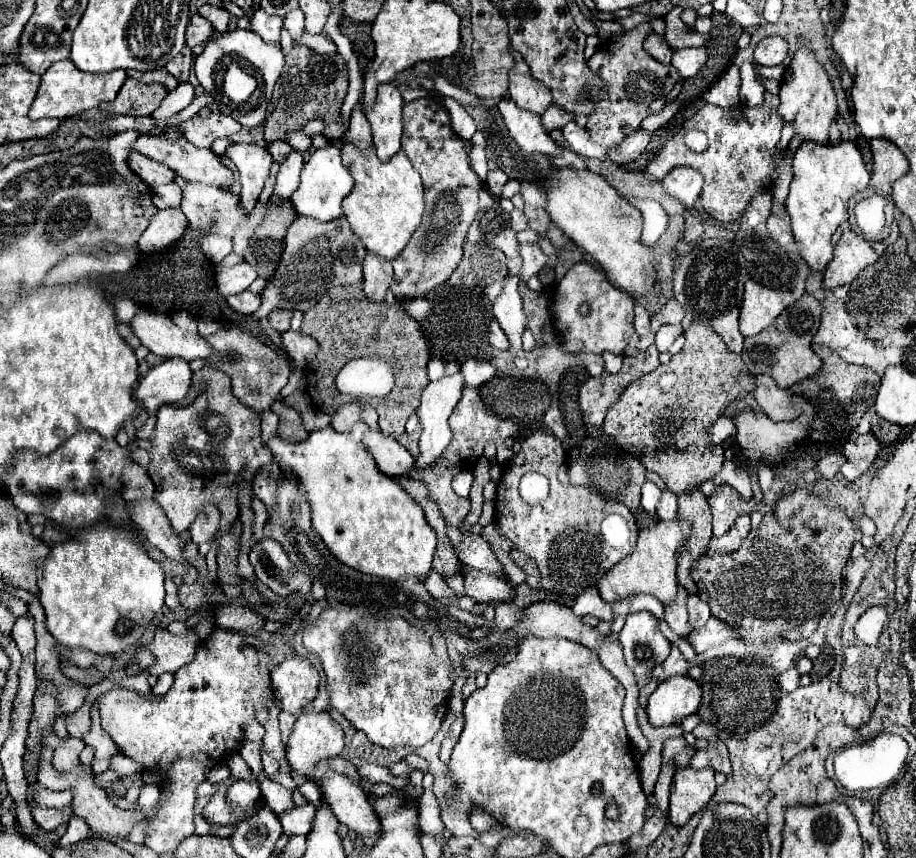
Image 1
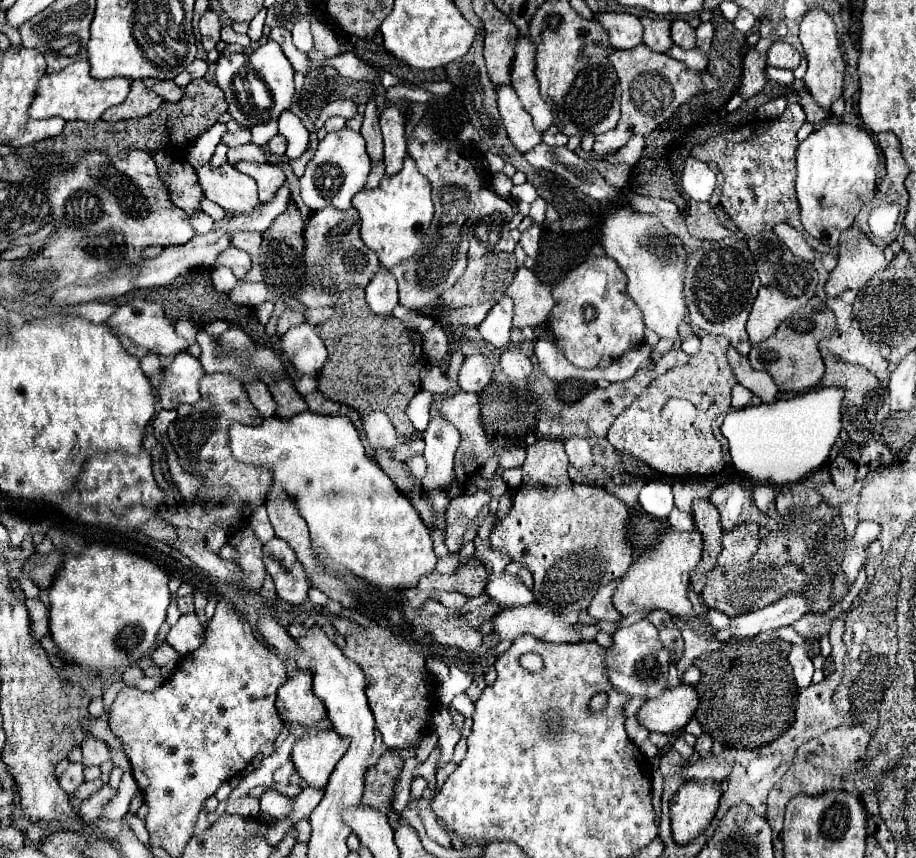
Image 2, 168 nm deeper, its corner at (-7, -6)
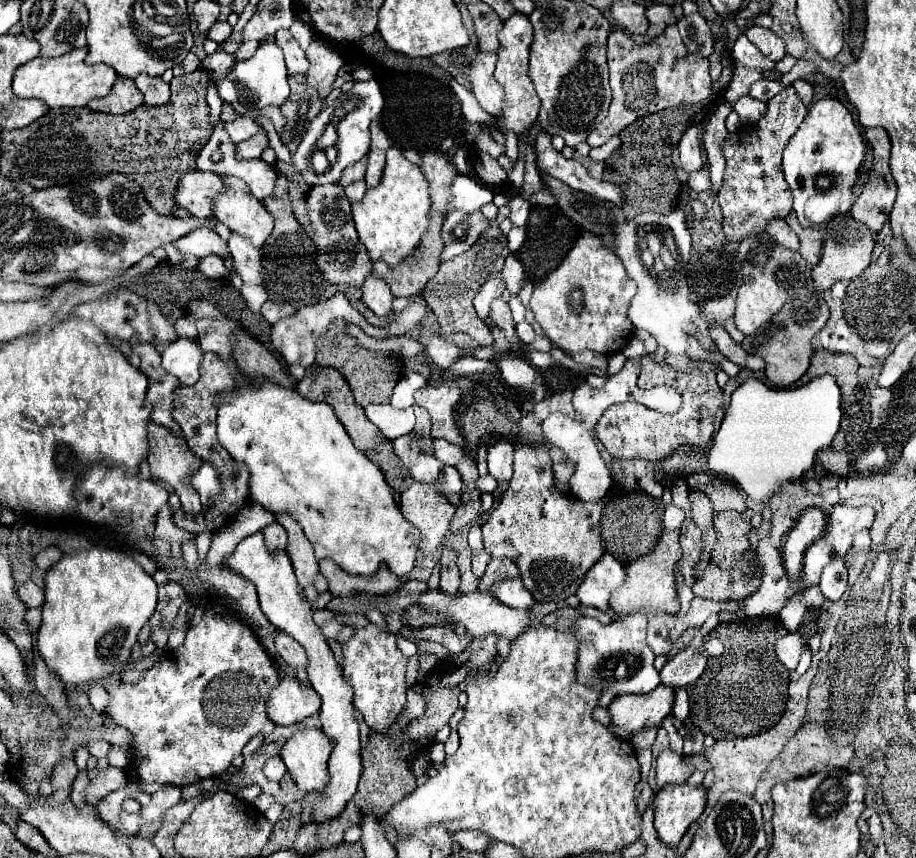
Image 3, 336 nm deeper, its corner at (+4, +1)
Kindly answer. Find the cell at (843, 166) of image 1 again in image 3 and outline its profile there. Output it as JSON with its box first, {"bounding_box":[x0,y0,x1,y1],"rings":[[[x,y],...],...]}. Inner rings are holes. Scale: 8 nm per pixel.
{"bounding_box":[783,97,863,227],"rings":[[[831,97],[815,101],[783,151],[783,173],[793,191],[793,209],[803,227],[823,227],[831,217],[845,215],[849,211],[855,201],[851,187],[855,183],[863,155],[863,137],[851,111],[841,101]],[[819,175],[829,175],[833,185],[825,191],[819,189],[815,185]]]}

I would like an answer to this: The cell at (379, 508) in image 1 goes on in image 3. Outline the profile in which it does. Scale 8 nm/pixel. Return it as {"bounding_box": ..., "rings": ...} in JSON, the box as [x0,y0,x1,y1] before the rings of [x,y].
{"bounding_box":[217,381,417,577],"rings":[[[249,381],[231,393],[219,395],[217,437],[235,461],[247,465],[251,499],[271,513],[287,513],[301,523],[317,559],[331,557],[353,575],[373,575],[383,565],[399,577],[413,569],[417,527],[405,521],[381,469],[363,451],[355,449],[333,407],[313,403],[295,389],[273,385],[273,381]]]}

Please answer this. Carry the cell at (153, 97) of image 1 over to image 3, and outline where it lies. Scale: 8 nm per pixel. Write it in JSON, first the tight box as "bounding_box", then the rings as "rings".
{"bounding_box":[87,77,143,113],"rings":[[[119,77],[109,95],[89,101],[87,107],[101,113],[129,113],[139,105],[143,105],[143,93],[131,79]]]}

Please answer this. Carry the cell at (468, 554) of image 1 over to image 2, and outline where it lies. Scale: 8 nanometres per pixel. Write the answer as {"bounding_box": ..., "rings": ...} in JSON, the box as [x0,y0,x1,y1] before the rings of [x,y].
{"bounding_box":[486,574,534,608],"rings":[[[490,574],[486,594],[504,608],[526,606],[534,602],[534,594],[524,586],[524,582],[518,576],[512,574]]]}

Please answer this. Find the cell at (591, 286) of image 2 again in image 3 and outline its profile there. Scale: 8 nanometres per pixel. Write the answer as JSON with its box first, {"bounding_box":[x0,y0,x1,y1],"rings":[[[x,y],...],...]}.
{"bounding_box":[529,233,635,355],"rings":[[[581,233],[559,267],[533,283],[529,307],[543,327],[545,337],[569,355],[591,349],[613,355],[621,351],[633,335],[633,323],[627,317],[635,285],[629,279],[621,259],[607,249],[593,233]]]}

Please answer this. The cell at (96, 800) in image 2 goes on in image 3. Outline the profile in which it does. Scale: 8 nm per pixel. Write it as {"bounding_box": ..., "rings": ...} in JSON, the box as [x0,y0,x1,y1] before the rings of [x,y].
{"bounding_box":[87,767,127,803],"rings":[[[107,767],[103,771],[99,771],[99,775],[89,783],[87,787],[87,801],[89,803],[97,803],[101,801],[105,795],[109,795],[111,791],[123,787],[127,783],[127,773],[125,769],[119,769],[119,767]]]}

